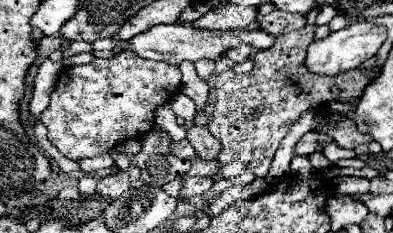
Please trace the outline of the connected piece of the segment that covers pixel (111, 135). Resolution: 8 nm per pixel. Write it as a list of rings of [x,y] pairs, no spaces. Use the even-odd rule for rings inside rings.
[[[124,50],[110,60],[98,58],[84,66],[66,68],[52,92],[48,110],[42,114],[42,122],[48,128],[48,140],[70,160],[110,152],[118,142],[144,136],[154,128],[154,110],[176,96],[176,92],[180,90],[180,78],[182,74],[178,68],[164,66],[164,62],[140,58],[132,50]]]

